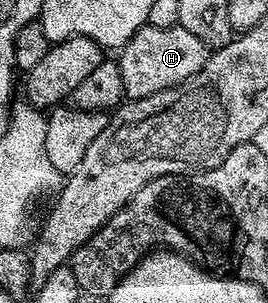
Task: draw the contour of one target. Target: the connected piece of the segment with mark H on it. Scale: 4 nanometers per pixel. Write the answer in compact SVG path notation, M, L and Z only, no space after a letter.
M145 24L143 28L136 31L134 38L130 38L130 42L126 42L118 52L118 63L122 70L122 82L124 83L124 95L134 100L141 100L150 94L158 94L162 90L178 86L189 80L194 74L198 74L198 70L202 70L202 66L206 66L209 55L208 45L202 42L202 38L194 38L194 34L190 34L190 30L179 26L159 28L158 26Z

